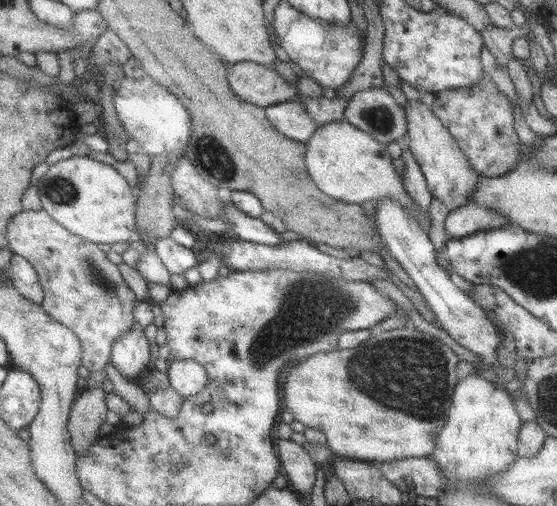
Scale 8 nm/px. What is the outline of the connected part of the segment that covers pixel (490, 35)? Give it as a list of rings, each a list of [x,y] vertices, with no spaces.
[[[526,22],[523,26],[505,29],[493,25],[481,32],[485,46],[497,59],[500,66],[507,68],[514,60],[512,44],[516,38],[527,37],[531,24]]]

